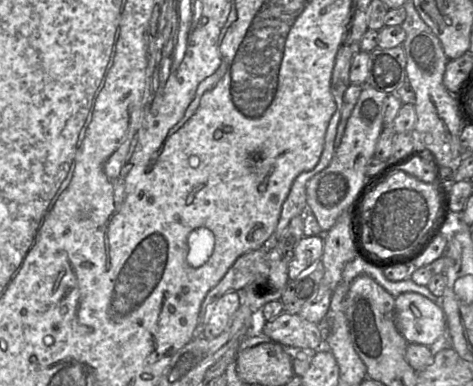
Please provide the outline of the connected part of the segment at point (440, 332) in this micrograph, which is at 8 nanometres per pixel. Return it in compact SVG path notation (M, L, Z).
M405 292L395 298L395 324L408 343L431 348L449 345L443 309L419 293Z

